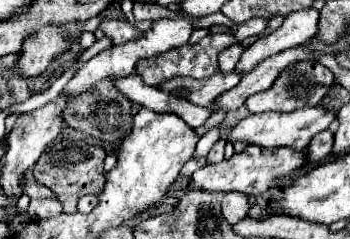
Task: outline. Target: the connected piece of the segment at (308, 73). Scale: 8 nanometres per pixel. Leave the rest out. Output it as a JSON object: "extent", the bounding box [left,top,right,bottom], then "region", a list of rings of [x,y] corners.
{"extent":[245,61,333,113],"region":[[[297,61],[295,65],[289,65],[287,69],[283,69],[283,73],[279,75],[279,79],[275,79],[275,85],[271,85],[271,89],[251,95],[245,101],[245,105],[249,113],[269,113],[269,111],[291,113],[301,107],[319,105],[319,101],[327,95],[331,85],[333,85],[333,73],[327,67],[323,67],[317,61]]]}

